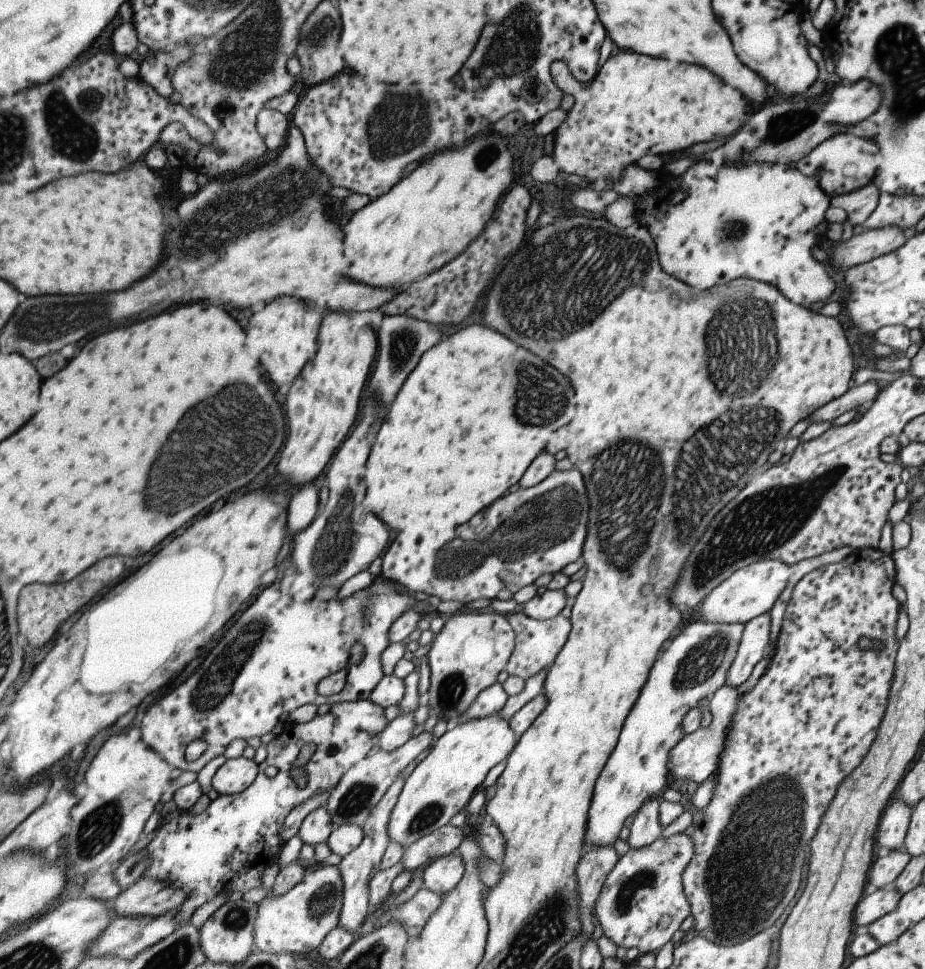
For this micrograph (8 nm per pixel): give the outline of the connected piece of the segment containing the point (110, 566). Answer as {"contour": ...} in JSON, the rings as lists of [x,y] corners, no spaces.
{"contour":[[[113,556],[113,558],[105,558],[101,562],[97,562],[97,566],[89,568],[85,574],[77,576],[71,582],[65,584],[31,584],[21,592],[21,632],[29,638],[29,642],[33,646],[45,646],[59,630],[59,626],[67,620],[71,620],[73,614],[77,614],[79,610],[87,608],[87,604],[91,604],[91,600],[103,592],[103,588],[119,582],[123,578],[125,572],[125,558],[121,556]]]}

